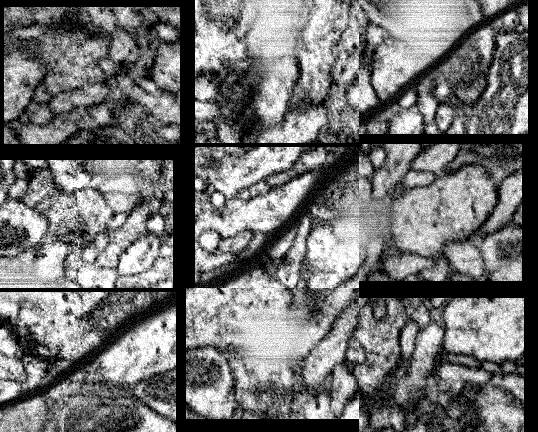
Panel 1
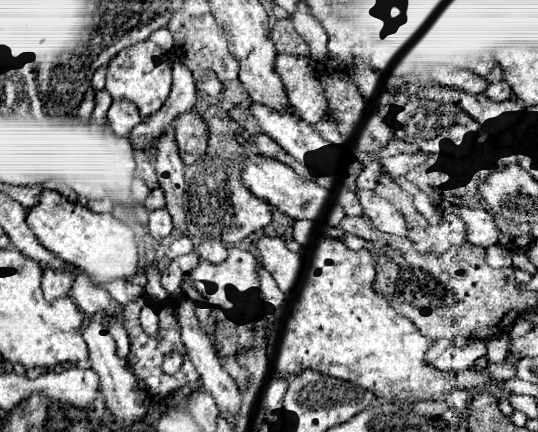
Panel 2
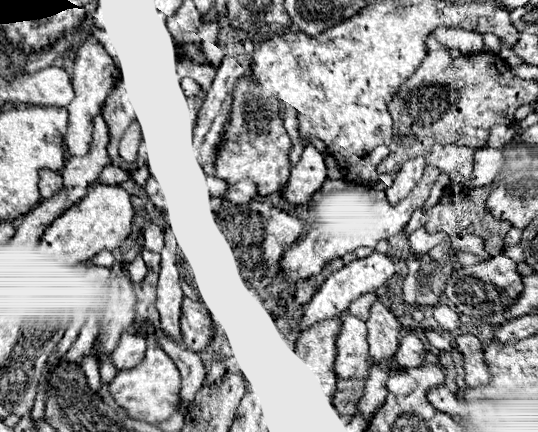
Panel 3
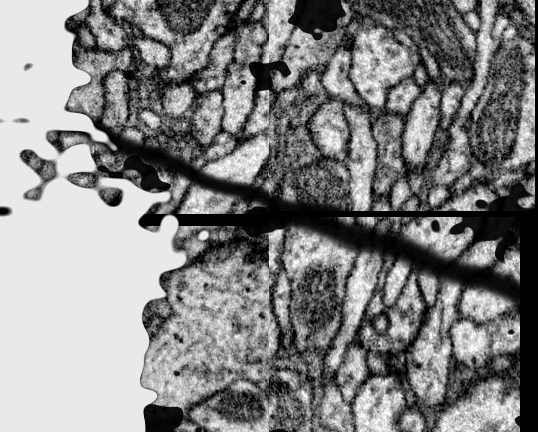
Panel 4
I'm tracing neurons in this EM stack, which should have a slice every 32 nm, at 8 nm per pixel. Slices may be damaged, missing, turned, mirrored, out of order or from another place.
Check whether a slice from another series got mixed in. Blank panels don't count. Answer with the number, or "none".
none

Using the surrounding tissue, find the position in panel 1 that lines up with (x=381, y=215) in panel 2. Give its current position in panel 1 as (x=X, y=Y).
(x=140, y=255)

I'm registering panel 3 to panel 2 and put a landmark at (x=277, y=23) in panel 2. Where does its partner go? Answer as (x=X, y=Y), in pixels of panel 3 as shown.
(x=340, y=408)

